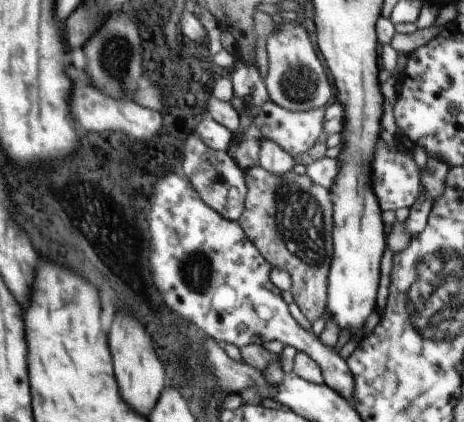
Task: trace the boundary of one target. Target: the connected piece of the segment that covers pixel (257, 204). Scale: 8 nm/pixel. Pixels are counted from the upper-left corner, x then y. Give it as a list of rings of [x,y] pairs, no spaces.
[[[253,167],[243,171],[247,183],[245,209],[237,223],[243,227],[247,239],[257,247],[257,251],[277,269],[287,271],[291,275],[291,295],[299,311],[305,315],[309,323],[319,319],[325,311],[325,299],[329,299],[329,267],[333,261],[333,201],[331,191],[313,183],[307,175],[275,175],[265,171],[263,167]]]

